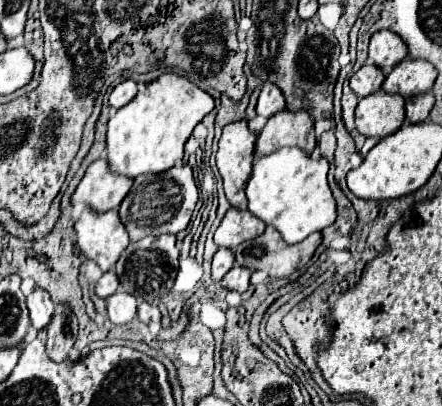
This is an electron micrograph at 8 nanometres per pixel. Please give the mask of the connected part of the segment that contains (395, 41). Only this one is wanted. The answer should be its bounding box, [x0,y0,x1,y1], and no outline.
[369,30,407,74]

